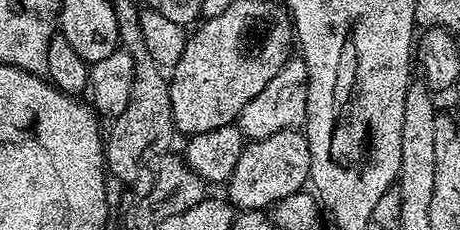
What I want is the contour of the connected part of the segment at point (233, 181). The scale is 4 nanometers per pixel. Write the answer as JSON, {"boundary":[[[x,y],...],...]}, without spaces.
{"boundary":[[[297,129],[276,131],[276,135],[268,135],[259,141],[243,144],[240,163],[236,163],[236,171],[232,171],[225,196],[238,211],[266,211],[277,205],[280,199],[288,199],[288,195],[301,193],[307,188],[310,180],[310,152],[305,132]]]}

